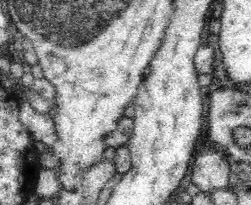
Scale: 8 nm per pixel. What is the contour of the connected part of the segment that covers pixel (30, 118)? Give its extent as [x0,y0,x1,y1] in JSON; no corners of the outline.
[19,99,58,146]

